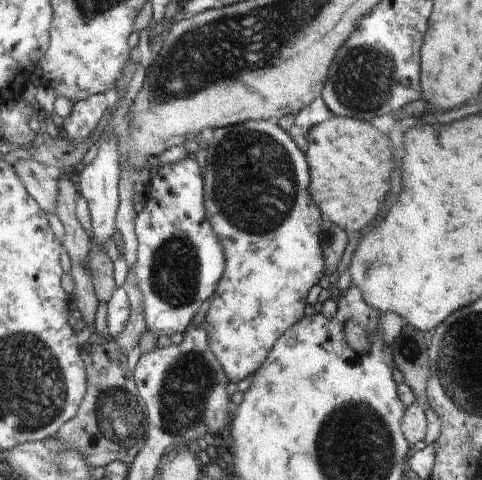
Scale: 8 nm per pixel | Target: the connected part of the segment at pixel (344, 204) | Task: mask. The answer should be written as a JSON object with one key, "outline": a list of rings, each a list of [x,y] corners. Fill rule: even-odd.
{"outline":[[[333,116],[314,125],[306,137],[306,154],[312,173],[310,195],[335,225],[353,233],[361,231],[375,219],[385,195],[391,189],[389,183],[383,183],[387,181],[389,167],[393,163],[391,149],[375,147],[375,137],[377,131],[371,122],[341,116]]]}

